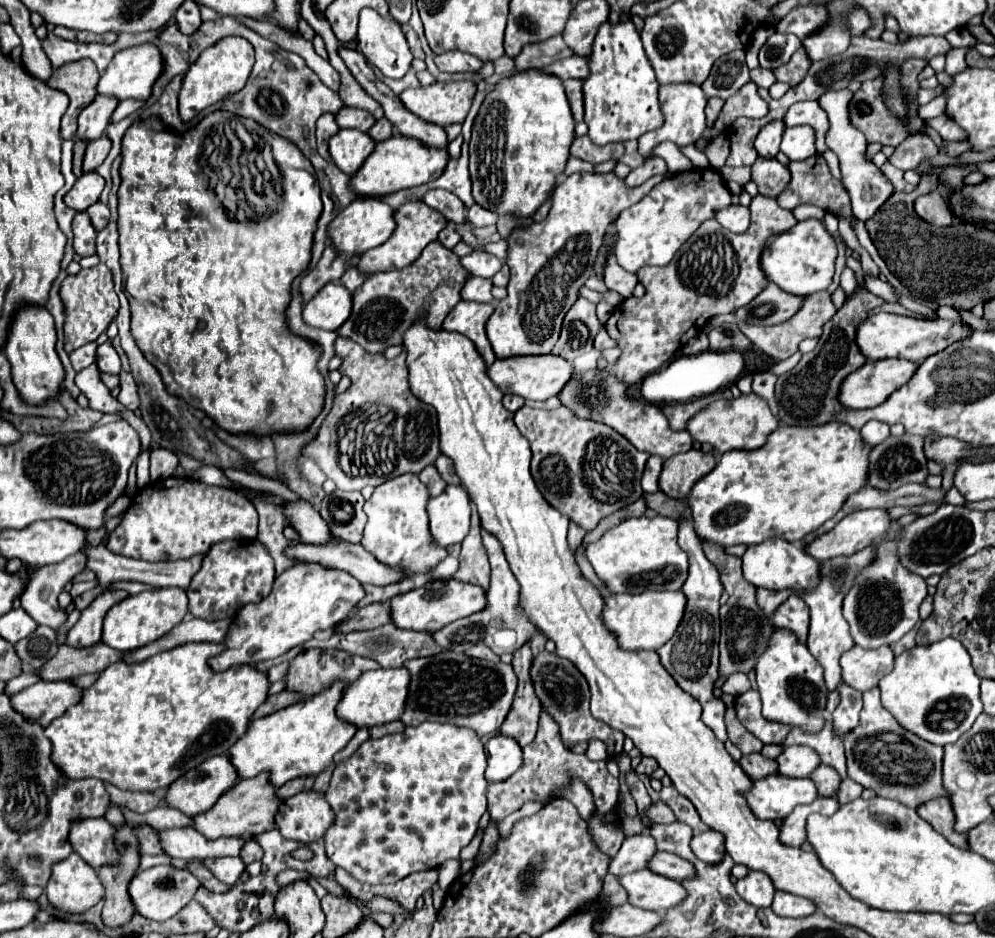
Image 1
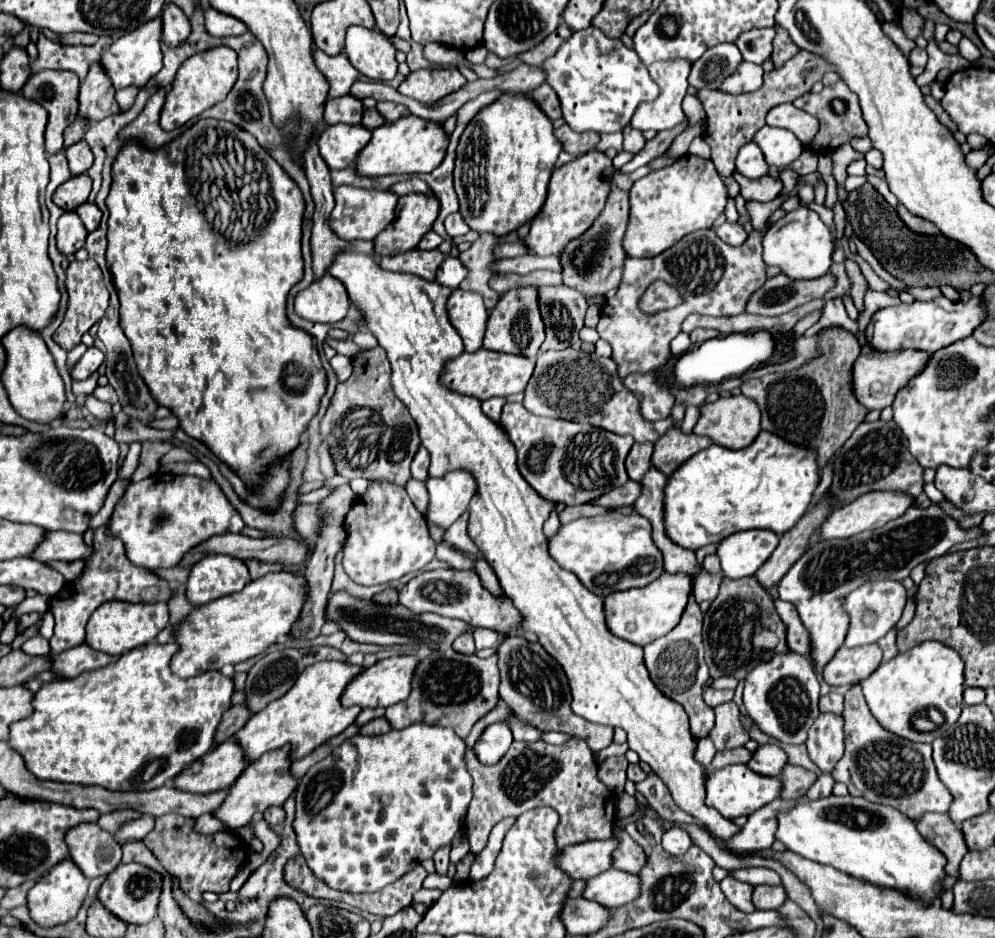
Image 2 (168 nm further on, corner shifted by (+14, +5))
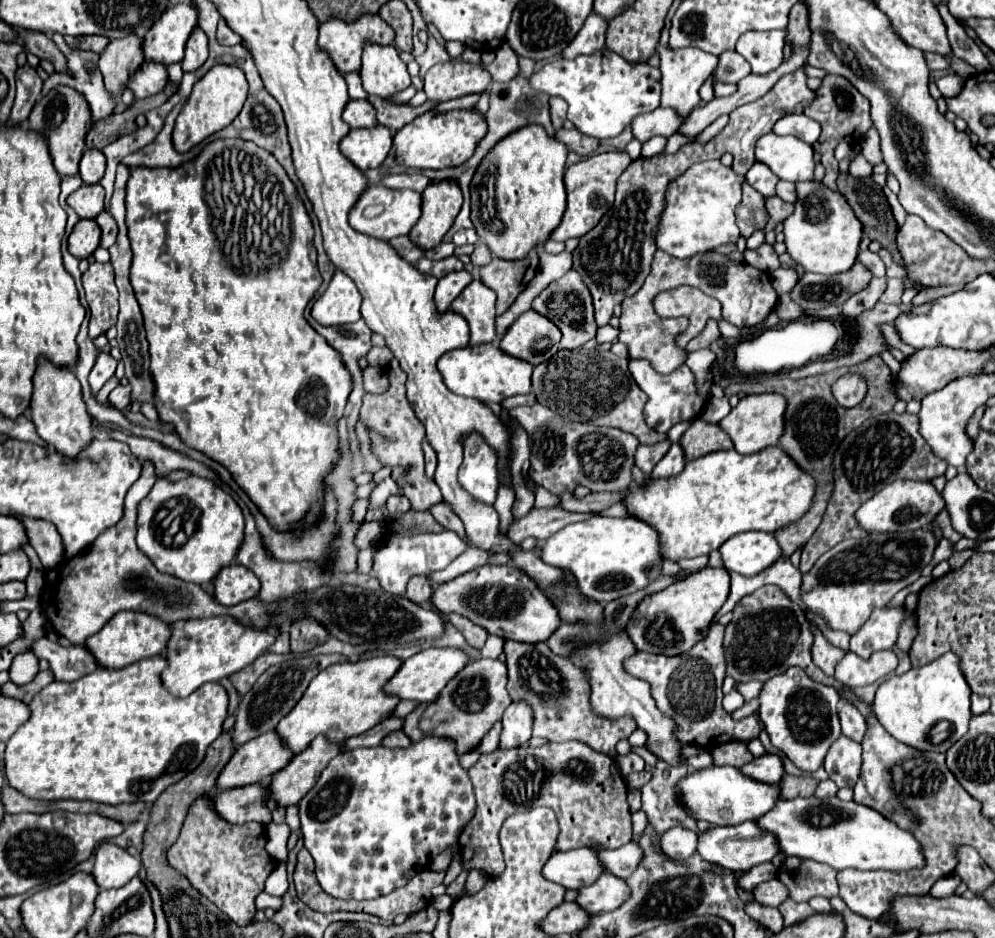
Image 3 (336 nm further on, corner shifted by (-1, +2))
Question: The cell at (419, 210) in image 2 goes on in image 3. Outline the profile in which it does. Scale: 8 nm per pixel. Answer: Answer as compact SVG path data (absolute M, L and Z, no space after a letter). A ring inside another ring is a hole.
M434 182L422 192L422 216L408 234L410 240L428 250L442 242L444 234L452 228L462 206L462 192L456 182Z

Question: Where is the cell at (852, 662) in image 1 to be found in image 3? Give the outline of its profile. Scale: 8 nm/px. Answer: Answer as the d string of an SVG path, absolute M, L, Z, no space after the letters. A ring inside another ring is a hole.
M892 650L874 652L868 660L856 656L854 652L846 652L846 656L836 666L834 678L848 688L866 686L894 672L896 666L898 666L898 658Z

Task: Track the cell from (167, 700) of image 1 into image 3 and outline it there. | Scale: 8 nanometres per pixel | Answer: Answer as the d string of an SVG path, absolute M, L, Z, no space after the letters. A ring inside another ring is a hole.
M152 656L140 662L134 662L126 668L98 668L92 674L76 680L76 682L58 682L54 680L52 684L48 684L46 688L42 688L34 700L30 702L30 710L32 716L30 720L18 728L18 732L8 740L6 744L6 778L8 784L16 790L20 790L22 794L36 798L36 800L64 800L64 798L72 798L72 800L92 800L92 802L104 802L104 804L132 804L132 802L146 802L152 804L168 786L180 782L188 772L196 770L200 760L204 760L204 752L208 750L208 746L222 734L222 722L228 716L228 692L224 686L220 686L218 682L214 684L204 684L200 686L196 692L192 692L186 698L180 696L172 696L170 692L166 692L164 682L160 680L160 672L164 672L164 668L168 666L166 656Z

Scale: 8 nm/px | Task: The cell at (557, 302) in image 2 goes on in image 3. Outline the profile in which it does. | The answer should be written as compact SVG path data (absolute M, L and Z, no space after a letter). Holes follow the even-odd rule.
M570 270L568 274L564 274L560 280L554 280L546 290L542 290L534 302L532 308L536 312L540 312L542 316L546 316L550 322L554 322L560 332L562 332L562 348L580 348L582 344L586 344L588 340L592 340L596 336L596 322L594 322L594 308L592 308L592 296L586 288L586 284L582 282L580 274L576 270Z

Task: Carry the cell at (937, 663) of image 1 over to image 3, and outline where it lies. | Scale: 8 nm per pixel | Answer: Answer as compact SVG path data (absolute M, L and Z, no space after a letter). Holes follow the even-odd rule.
M946 652L944 656L932 660L926 666L920 668L912 668L902 676L892 676L888 680L884 680L876 692L876 698L872 702L872 708L880 720L880 724L900 742L918 748L918 750L932 750L932 752L946 752L956 740L960 740L966 732L968 732L968 722L972 718L972 710L970 710L970 696L972 690L968 688L968 682L964 680L964 672L960 670L960 658L954 652ZM946 720L950 724L954 724L954 732L950 732L942 742L936 742L932 738L932 728L940 722Z

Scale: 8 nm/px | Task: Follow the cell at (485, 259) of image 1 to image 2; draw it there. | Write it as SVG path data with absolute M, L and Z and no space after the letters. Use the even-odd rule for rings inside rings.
M447 255L447 259L443 261L443 265L437 269L435 273L435 281L439 285L445 285L445 287L459 287L459 283L465 279L465 267L461 265L461 261L457 257L451 257Z

